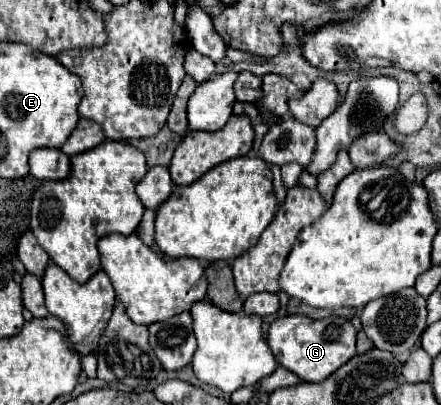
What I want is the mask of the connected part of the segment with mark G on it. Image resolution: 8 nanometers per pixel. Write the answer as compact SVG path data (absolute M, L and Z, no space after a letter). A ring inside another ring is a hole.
M284 316L270 324L268 346L280 366L294 372L304 382L322 382L352 356L356 356L356 330L344 316L312 320L308 316Z

